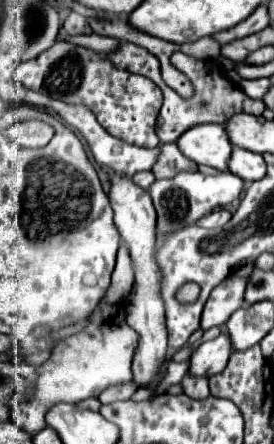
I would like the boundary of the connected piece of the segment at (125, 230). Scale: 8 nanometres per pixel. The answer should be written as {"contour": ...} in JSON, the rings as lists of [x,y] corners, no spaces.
{"contour":[[[112,178],[112,188],[110,188],[110,204],[114,210],[114,224],[122,236],[122,242],[128,246],[130,256],[132,256],[132,270],[134,270],[134,292],[130,292],[124,300],[126,306],[126,322],[130,328],[134,328],[140,336],[138,348],[134,352],[134,362],[132,362],[132,372],[134,372],[134,382],[136,386],[146,386],[154,380],[154,376],[160,372],[162,364],[166,362],[166,312],[162,304],[162,294],[160,294],[160,282],[162,282],[162,268],[158,266],[156,260],[156,250],[158,250],[158,240],[156,240],[156,210],[152,206],[150,196],[146,190],[136,186],[130,178]]]}

